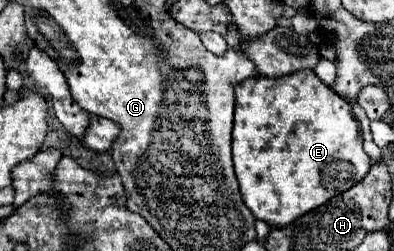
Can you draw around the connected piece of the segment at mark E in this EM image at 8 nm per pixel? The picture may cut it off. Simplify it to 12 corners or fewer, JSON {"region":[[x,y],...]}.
{"region":[[312,70],[236,86],[232,156],[270,228],[372,164]]}

